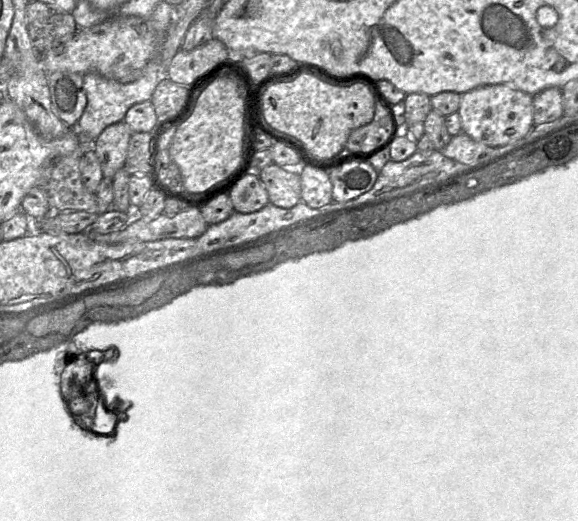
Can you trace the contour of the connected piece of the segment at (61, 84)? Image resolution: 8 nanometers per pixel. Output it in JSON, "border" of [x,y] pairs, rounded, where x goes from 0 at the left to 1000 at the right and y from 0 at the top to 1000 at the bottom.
{"border":[[[97,136],[83,144],[92,215],[119,244],[130,242],[149,203],[145,144]]]}

